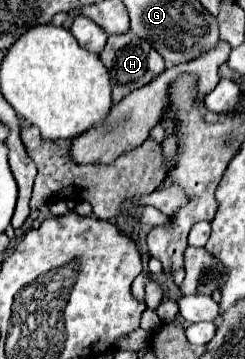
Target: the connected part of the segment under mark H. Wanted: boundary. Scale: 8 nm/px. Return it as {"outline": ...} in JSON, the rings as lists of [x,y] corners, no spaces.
{"outline":[[[126,32],[120,36],[108,36],[108,44],[106,44],[104,52],[100,54],[100,60],[108,68],[108,74],[110,74],[114,104],[118,104],[132,90],[146,86],[148,82],[152,82],[158,74],[162,74],[166,70],[164,58],[146,40],[138,38],[134,32]]]}

